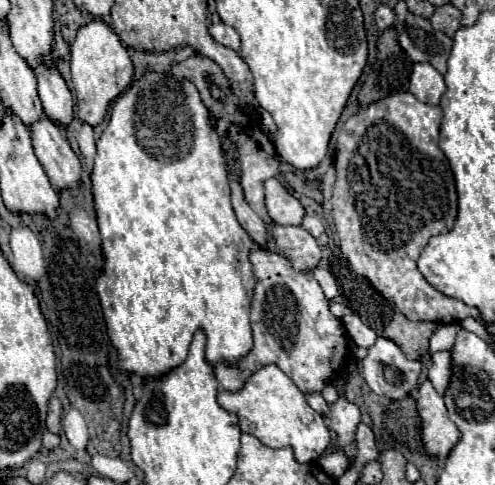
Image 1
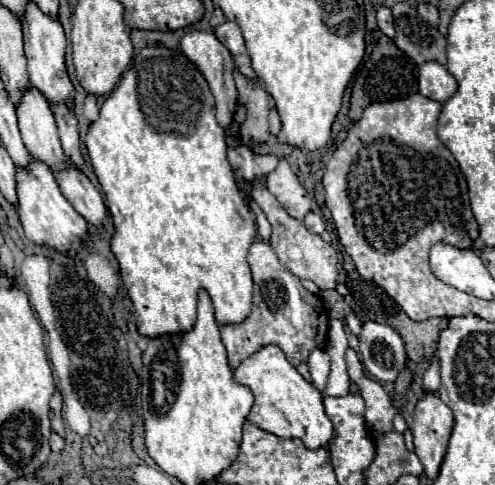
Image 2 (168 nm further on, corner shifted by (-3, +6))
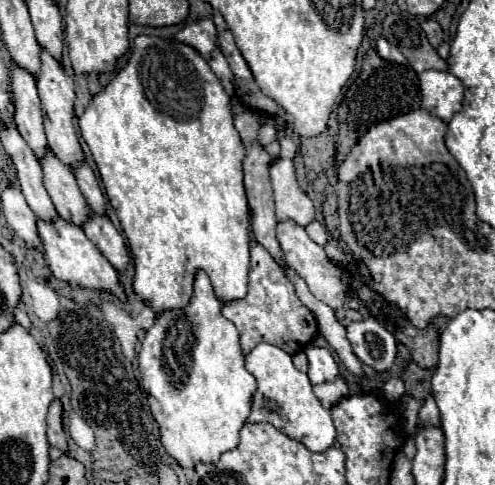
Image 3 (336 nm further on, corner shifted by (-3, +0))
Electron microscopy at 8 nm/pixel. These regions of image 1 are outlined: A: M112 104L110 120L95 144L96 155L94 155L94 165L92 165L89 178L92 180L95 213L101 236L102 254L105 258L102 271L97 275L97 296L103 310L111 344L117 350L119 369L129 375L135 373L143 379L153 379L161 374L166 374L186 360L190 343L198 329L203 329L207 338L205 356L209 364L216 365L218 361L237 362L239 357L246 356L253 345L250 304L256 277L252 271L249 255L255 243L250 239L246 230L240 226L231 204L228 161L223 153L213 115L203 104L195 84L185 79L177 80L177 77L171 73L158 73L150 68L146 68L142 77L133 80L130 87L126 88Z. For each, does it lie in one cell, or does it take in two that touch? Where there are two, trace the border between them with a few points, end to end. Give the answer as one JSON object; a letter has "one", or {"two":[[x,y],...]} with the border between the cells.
{"A":"one"}

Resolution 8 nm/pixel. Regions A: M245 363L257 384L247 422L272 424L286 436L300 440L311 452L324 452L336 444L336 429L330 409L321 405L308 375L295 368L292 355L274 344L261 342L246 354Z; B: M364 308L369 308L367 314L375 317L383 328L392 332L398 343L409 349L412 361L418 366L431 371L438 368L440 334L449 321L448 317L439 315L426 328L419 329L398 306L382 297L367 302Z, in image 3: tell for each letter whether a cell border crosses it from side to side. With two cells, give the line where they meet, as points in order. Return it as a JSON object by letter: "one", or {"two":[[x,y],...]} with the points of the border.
{"A":"one","B":"one"}

